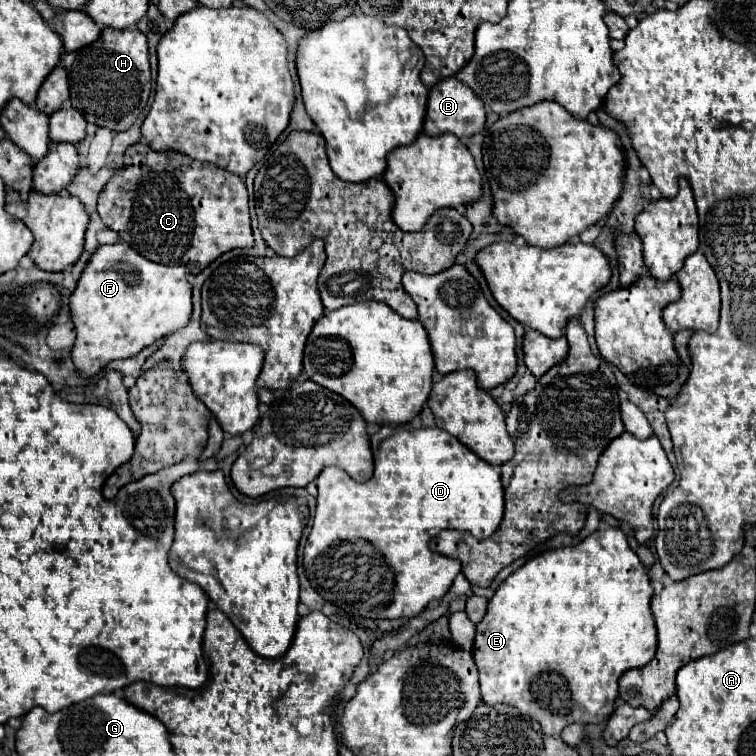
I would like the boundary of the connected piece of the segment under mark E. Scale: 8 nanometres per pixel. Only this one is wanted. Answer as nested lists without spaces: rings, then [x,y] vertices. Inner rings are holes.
[[[601,521],[598,529],[588,535],[580,545],[576,547],[562,547],[562,549],[552,549],[546,551],[534,559],[530,559],[526,565],[516,569],[494,593],[494,597],[488,601],[488,611],[484,619],[476,627],[476,639],[472,647],[472,655],[480,673],[480,689],[482,689],[482,699],[484,703],[496,705],[496,703],[506,703],[516,707],[520,713],[530,715],[542,725],[542,731],[546,735],[558,737],[560,731],[570,725],[570,723],[602,723],[606,721],[612,711],[614,711],[614,701],[618,697],[618,679],[626,669],[636,669],[654,659],[656,647],[658,647],[658,637],[656,637],[656,623],[652,617],[650,601],[652,601],[652,587],[650,579],[646,573],[646,567],[638,559],[638,555],[630,549],[626,535],[617,527],[612,527],[604,521]]]

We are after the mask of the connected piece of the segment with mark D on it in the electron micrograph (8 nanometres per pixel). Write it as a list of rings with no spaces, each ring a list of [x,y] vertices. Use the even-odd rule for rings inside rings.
[[[384,425],[372,435],[372,451],[376,469],[374,477],[366,483],[356,483],[338,467],[326,467],[318,475],[318,505],[304,547],[304,571],[310,585],[326,601],[350,615],[370,619],[416,617],[432,599],[444,597],[454,577],[460,573],[460,563],[430,551],[428,541],[442,529],[468,531],[476,539],[488,539],[498,529],[504,513],[500,467],[484,463],[456,437],[438,427],[402,429]],[[354,539],[366,539],[382,557],[360,557],[362,551],[354,551]],[[354,559],[360,561],[358,567],[354,567]]]

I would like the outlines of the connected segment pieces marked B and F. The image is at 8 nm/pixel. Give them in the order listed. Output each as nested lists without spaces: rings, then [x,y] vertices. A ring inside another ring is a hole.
[[[448,77],[430,89],[424,127],[422,127],[422,131],[426,135],[434,137],[434,135],[442,135],[442,133],[452,133],[452,135],[458,135],[458,139],[464,139],[464,137],[470,137],[470,135],[482,131],[484,123],[486,123],[484,103],[476,97],[476,93],[470,87],[466,87],[456,77]]]
[[[118,241],[114,245],[100,245],[96,249],[96,253],[90,257],[86,269],[82,271],[80,279],[78,279],[78,287],[74,289],[74,293],[70,295],[70,319],[74,323],[74,331],[76,331],[76,341],[74,341],[74,347],[72,347],[72,361],[74,361],[74,367],[78,371],[80,377],[94,377],[102,367],[106,367],[110,361],[116,361],[116,359],[126,359],[126,357],[132,357],[136,353],[140,353],[144,347],[156,343],[158,339],[166,337],[168,333],[174,333],[178,329],[182,329],[188,319],[192,315],[192,287],[186,279],[186,267],[184,265],[160,265],[160,263],[152,263],[148,261],[146,257],[142,257],[140,253],[136,253],[134,249],[130,249],[124,241]]]

